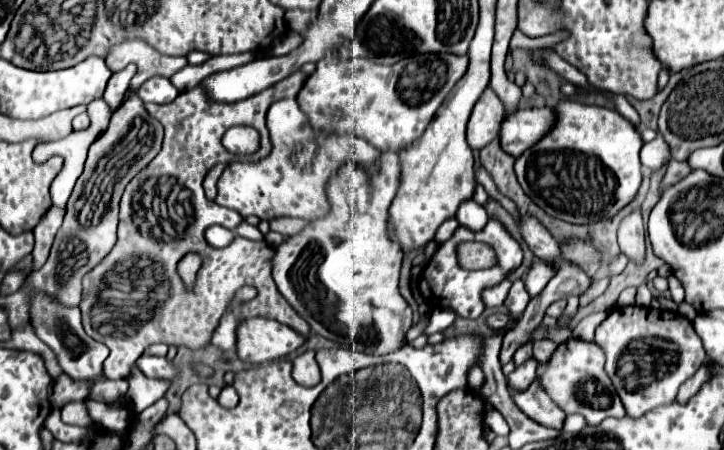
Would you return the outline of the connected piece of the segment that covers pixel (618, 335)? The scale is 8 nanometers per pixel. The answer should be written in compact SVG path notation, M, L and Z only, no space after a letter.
M615 307L597 327L595 343L605 351L607 375L629 417L641 417L659 405L673 403L681 383L707 361L691 321L679 313L653 307Z

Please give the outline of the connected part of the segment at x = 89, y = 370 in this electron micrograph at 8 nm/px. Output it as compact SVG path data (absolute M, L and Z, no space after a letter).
M33 293L29 299L29 321L33 325L35 335L49 347L53 349L53 353L57 355L57 361L61 365L61 369L71 375L73 379L87 379L93 381L91 387L91 397L95 401L103 401L103 403L111 403L121 399L127 393L127 381L119 379L119 381L107 381L101 373L101 365L109 353L109 349L91 339L81 325L81 317L79 317L79 309L77 307L65 307L61 305L57 299L51 299L45 293Z

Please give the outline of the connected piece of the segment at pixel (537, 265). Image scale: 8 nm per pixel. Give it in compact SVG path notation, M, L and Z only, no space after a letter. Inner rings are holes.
M533 257L531 267L529 267L527 273L523 275L523 283L525 283L527 293L529 293L531 297L539 295L539 293L545 289L545 285L549 283L549 279L555 277L555 271L557 271L555 265L547 263L547 261L539 259L539 257Z

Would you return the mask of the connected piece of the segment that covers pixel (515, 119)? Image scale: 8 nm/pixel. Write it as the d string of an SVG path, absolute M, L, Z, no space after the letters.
M551 107L517 109L515 113L509 113L501 123L501 149L517 157L519 153L523 153L523 149L535 145L535 141L543 137L547 129L551 129Z

